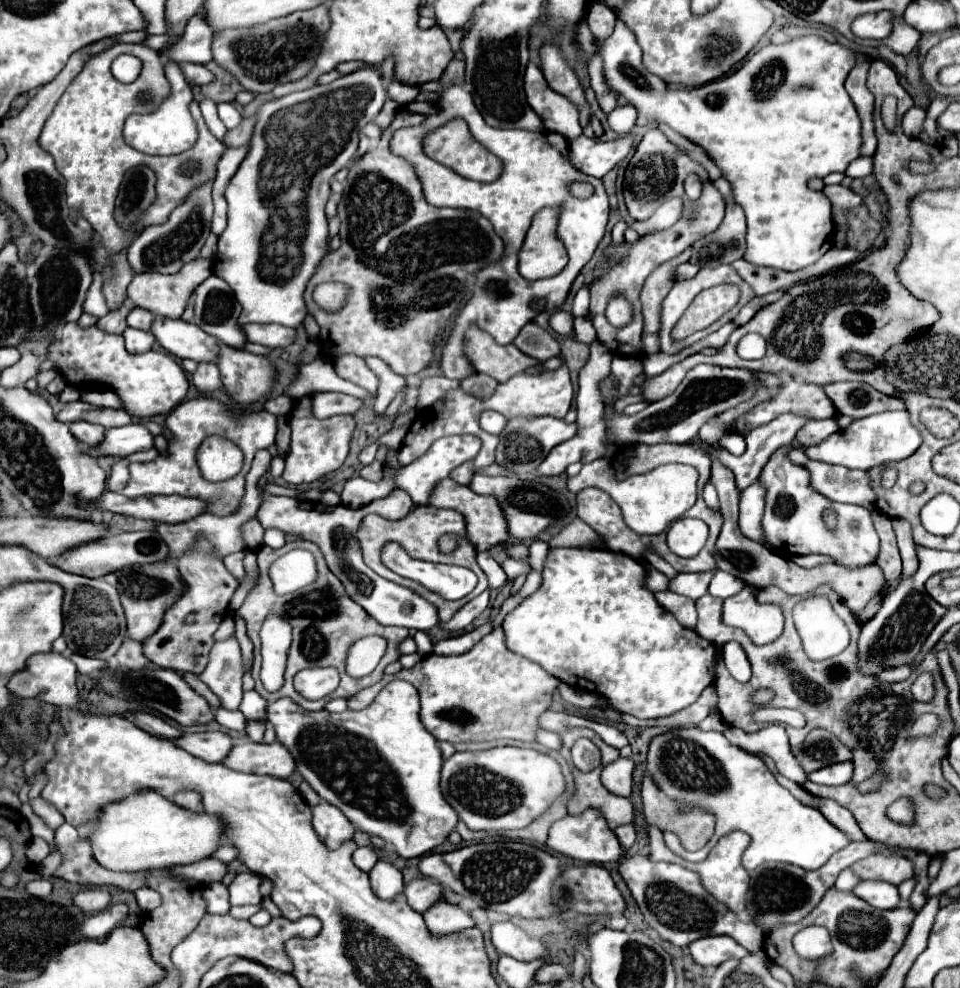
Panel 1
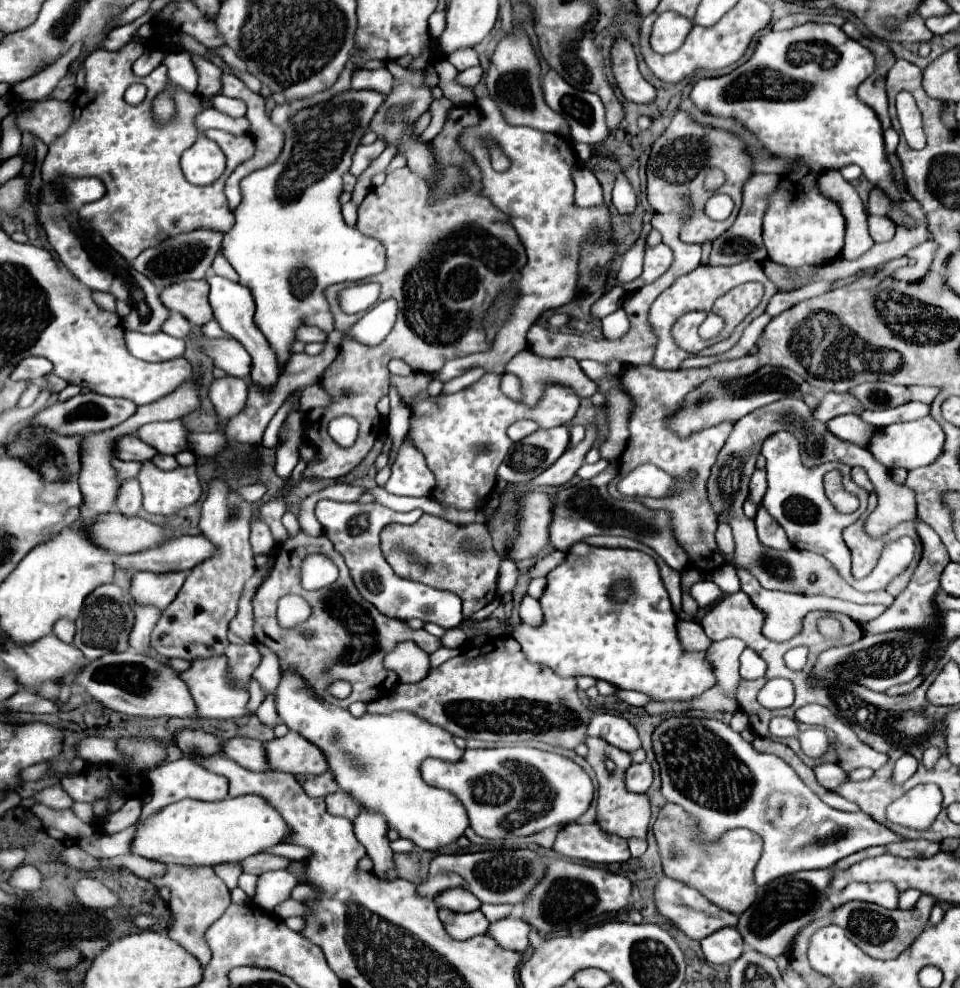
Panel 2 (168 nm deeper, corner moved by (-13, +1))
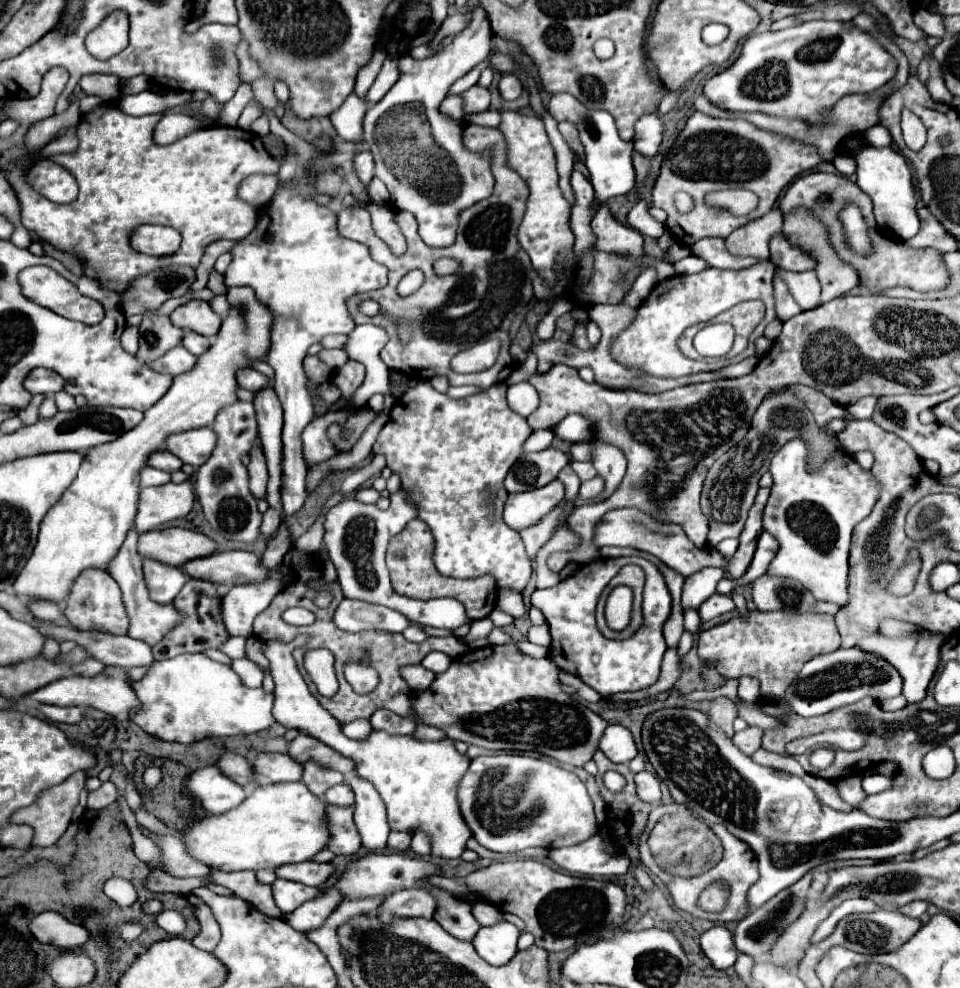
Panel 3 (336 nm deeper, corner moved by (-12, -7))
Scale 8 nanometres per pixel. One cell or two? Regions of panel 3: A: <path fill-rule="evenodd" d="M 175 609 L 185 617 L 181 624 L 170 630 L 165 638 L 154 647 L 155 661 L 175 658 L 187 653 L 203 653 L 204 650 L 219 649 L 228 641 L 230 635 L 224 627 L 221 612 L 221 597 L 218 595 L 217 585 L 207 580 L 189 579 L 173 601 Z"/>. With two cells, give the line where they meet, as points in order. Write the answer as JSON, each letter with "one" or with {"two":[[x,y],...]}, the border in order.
{"A":"one"}

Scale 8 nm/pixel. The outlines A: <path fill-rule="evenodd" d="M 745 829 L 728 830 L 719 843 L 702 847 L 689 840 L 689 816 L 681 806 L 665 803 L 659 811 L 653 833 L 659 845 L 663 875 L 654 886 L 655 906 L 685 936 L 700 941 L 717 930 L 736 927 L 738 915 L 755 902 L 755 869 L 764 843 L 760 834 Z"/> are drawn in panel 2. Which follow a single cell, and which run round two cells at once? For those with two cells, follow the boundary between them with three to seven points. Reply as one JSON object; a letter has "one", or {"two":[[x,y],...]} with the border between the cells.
{"A":{"two":[[663,875],[668,875],[691,885],[716,905],[737,915]]}}

